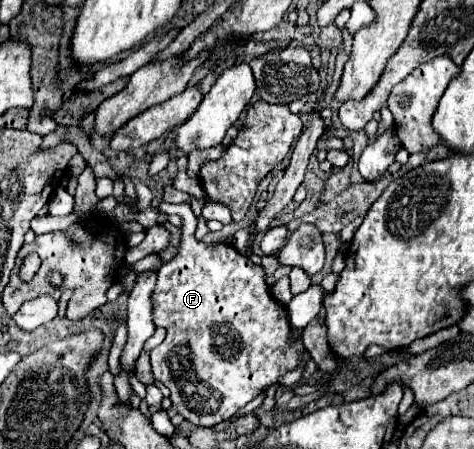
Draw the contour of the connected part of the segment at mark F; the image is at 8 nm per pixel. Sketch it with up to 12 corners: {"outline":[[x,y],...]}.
{"outline":[[193,238],[157,270],[171,408],[229,420],[305,360],[263,268]]}

